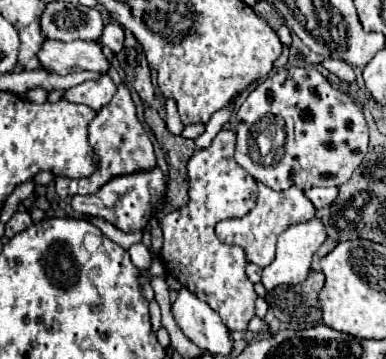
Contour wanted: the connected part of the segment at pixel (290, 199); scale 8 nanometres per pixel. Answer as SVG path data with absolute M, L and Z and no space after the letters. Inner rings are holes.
M258 185L258 203L256 207L240 217L240 219L226 219L216 225L216 235L230 245L240 245L246 251L246 261L256 263L258 267L266 267L274 261L274 249L276 249L276 239L282 231L286 231L292 225L304 223L314 217L316 209L310 203L310 199L298 189L290 187L288 191L274 191L268 189L266 185Z

